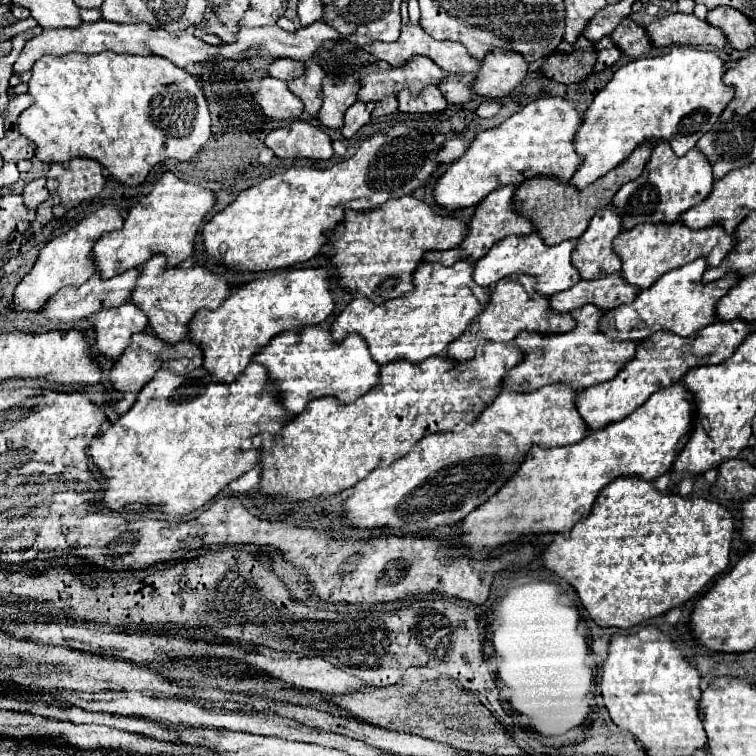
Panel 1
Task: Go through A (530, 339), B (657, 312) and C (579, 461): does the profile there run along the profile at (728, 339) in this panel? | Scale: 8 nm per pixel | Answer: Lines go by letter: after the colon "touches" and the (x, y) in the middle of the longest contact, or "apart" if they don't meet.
A: touches (617, 372)
B: touches (676, 333)
C: touches (636, 407)

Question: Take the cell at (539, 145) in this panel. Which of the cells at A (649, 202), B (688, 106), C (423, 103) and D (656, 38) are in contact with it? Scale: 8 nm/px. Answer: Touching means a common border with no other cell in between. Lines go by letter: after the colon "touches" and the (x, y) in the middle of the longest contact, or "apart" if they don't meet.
A: apart
B: touches (576, 149)
C: apart
D: apart

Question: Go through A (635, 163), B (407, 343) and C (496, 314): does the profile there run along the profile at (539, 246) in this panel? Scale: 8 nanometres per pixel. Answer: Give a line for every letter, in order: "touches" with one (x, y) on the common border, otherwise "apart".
A: touches (556, 243)
B: touches (474, 279)
C: touches (525, 273)

